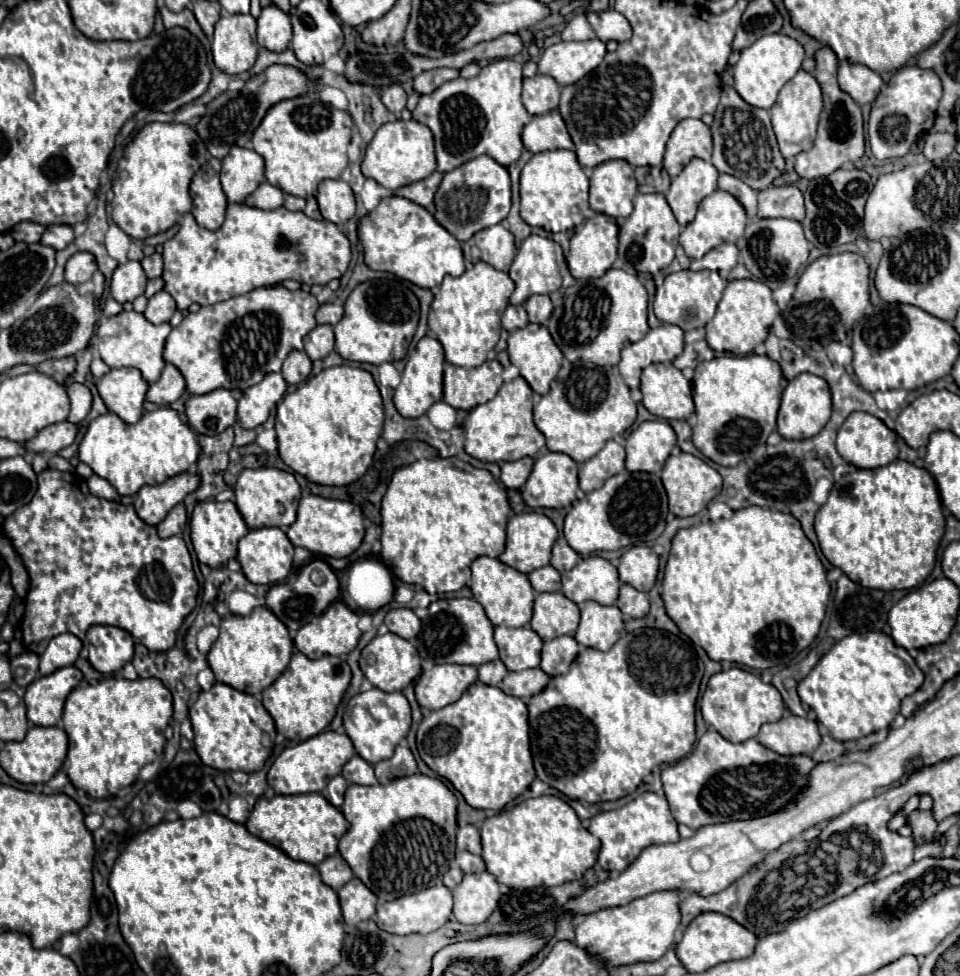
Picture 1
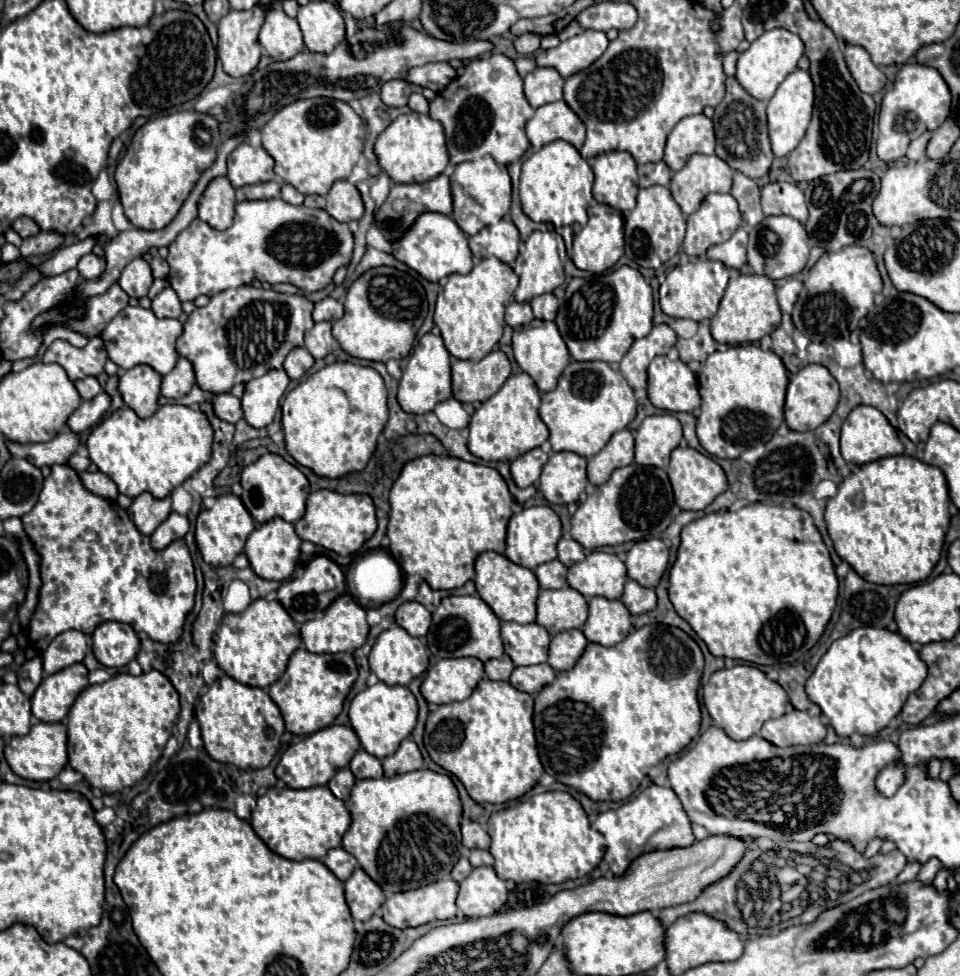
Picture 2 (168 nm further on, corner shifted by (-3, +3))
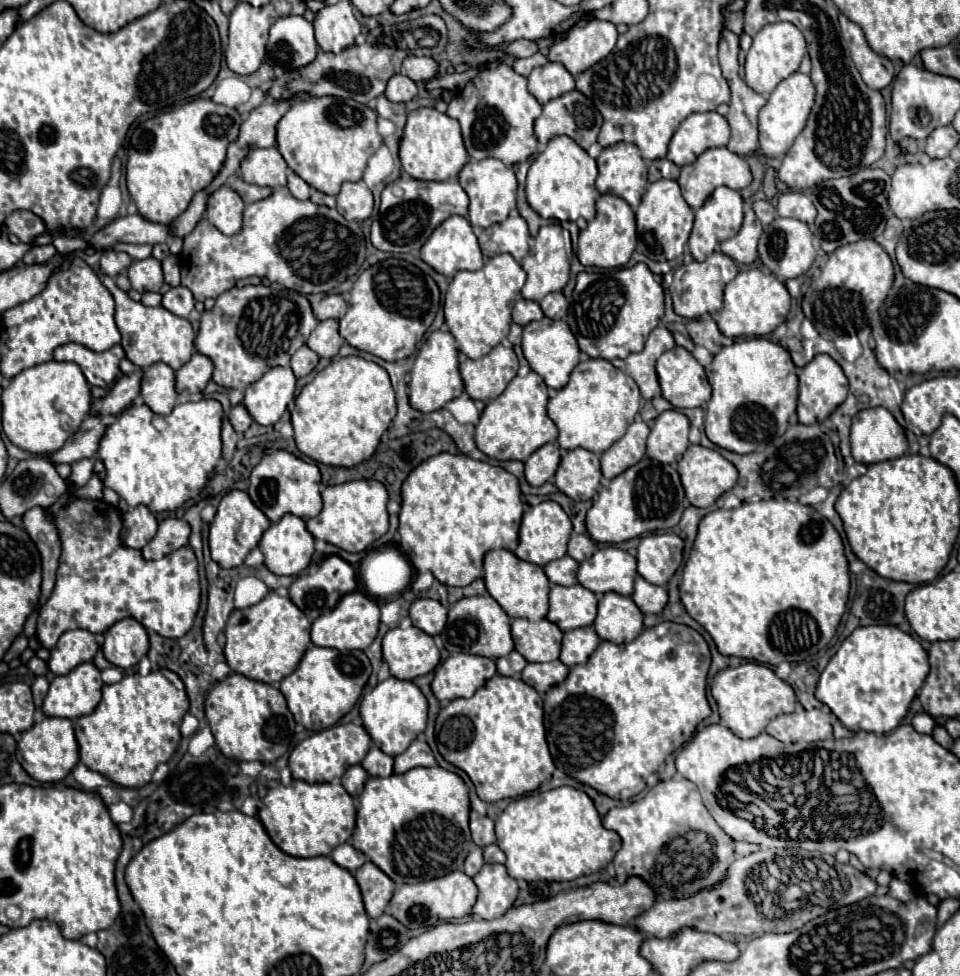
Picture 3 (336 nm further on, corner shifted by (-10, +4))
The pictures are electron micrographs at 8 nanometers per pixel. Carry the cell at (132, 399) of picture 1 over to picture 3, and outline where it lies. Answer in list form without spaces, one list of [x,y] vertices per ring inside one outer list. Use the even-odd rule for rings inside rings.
[[[165,363],[143,369],[141,397],[157,415],[169,415],[175,407],[175,371]]]

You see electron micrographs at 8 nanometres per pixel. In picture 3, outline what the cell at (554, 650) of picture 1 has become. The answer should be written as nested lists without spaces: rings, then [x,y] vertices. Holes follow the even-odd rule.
[[[579,627],[563,633],[563,647],[561,647],[561,661],[567,667],[585,663],[589,655],[599,645],[599,635],[593,627]]]

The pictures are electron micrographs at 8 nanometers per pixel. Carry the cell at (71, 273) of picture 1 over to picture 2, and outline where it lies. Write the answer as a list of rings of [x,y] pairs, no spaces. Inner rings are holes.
[[[86,254],[80,262],[78,262],[78,272],[82,278],[90,280],[90,278],[98,278],[106,268],[106,260],[102,256],[96,254]]]

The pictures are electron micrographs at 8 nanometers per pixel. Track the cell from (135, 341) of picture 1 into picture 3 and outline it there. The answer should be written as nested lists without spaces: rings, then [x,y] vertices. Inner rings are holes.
[[[103,275],[101,281],[111,291],[113,299],[115,299],[115,305],[117,305],[115,323],[117,323],[117,329],[121,333],[121,347],[125,349],[125,357],[133,365],[145,369],[145,367],[149,367],[149,365],[153,365],[157,361],[163,361],[173,371],[177,371],[179,367],[183,367],[191,359],[191,355],[195,353],[195,347],[193,347],[195,331],[193,331],[193,327],[191,327],[191,323],[187,319],[169,313],[161,305],[157,305],[157,307],[145,307],[143,303],[133,301],[125,291],[121,291],[115,285],[113,277]]]

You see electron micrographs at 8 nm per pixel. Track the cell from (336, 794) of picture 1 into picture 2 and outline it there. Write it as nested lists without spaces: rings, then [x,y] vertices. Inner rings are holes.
[[[340,768],[340,770],[336,772],[336,776],[330,780],[328,788],[332,790],[332,794],[334,794],[336,798],[340,798],[340,800],[348,800],[354,782],[356,782],[356,778],[352,776],[352,772],[350,772],[348,768]]]

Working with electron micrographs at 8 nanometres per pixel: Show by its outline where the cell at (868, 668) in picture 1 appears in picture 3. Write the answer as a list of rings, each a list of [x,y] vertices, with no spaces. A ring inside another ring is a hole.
[[[869,625],[869,627],[857,627],[839,647],[839,651],[831,657],[825,671],[819,677],[819,687],[815,691],[815,697],[825,703],[837,719],[847,727],[849,731],[871,731],[871,733],[889,733],[893,731],[901,719],[907,715],[911,701],[915,699],[917,691],[921,689],[925,677],[929,675],[929,659],[927,651],[921,647],[917,639],[913,639],[909,633],[903,633],[895,625]]]

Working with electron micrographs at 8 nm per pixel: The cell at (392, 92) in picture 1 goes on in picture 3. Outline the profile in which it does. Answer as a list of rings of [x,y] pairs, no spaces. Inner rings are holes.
[[[393,75],[387,83],[385,97],[393,103],[407,103],[417,97],[417,85],[405,75]]]

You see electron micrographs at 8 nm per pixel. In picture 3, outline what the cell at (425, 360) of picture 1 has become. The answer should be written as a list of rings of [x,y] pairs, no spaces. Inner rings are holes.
[[[433,331],[421,345],[411,369],[409,403],[417,411],[431,413],[445,407],[445,403],[459,397],[461,393],[463,393],[463,381],[459,375],[459,351],[455,347],[455,339],[449,331]]]

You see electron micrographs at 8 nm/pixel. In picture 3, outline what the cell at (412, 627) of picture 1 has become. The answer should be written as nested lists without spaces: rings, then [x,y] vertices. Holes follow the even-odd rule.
[[[417,599],[411,603],[409,617],[413,625],[427,635],[437,635],[443,631],[447,621],[447,609],[433,599]]]

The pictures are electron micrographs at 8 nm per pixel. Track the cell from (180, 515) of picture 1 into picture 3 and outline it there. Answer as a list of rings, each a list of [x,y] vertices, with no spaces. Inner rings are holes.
[[[165,517],[159,523],[157,535],[143,547],[143,557],[145,559],[161,559],[167,553],[187,545],[191,527],[187,521],[177,519],[177,517]]]

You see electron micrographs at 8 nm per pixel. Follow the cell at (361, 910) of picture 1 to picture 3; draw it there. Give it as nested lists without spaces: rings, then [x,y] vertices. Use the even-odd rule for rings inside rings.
[[[367,861],[357,873],[355,873],[357,885],[361,889],[361,897],[363,897],[363,905],[369,917],[379,917],[393,891],[395,891],[395,883],[383,875],[383,871],[379,871],[379,867],[375,867],[371,861]]]

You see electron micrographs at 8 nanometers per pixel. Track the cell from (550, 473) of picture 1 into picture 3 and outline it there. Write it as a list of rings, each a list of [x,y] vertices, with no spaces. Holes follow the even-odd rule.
[[[587,449],[563,451],[559,469],[555,473],[555,485],[561,493],[575,501],[593,499],[601,487],[599,455]]]

